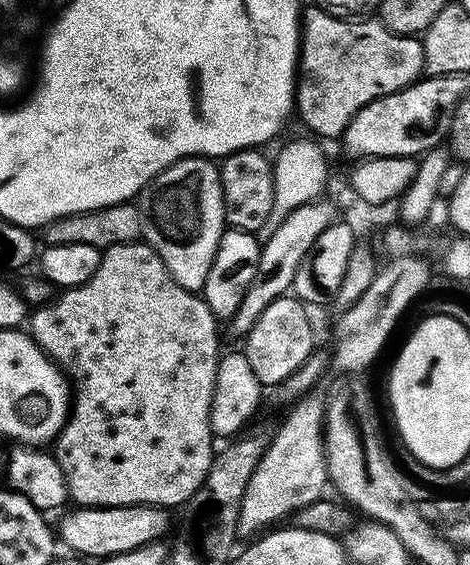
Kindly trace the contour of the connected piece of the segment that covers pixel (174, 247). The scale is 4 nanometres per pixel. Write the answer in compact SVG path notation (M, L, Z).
M206 157L182 158L140 190L138 208L143 240L166 263L178 284L200 293L226 228L217 162Z

